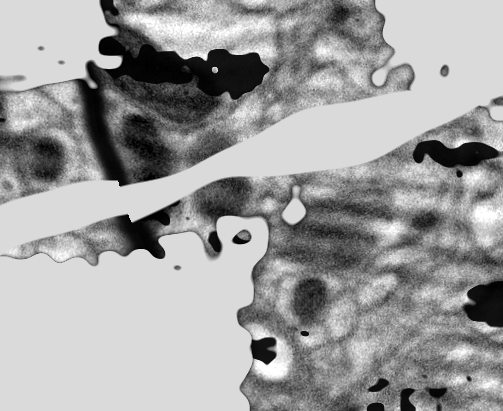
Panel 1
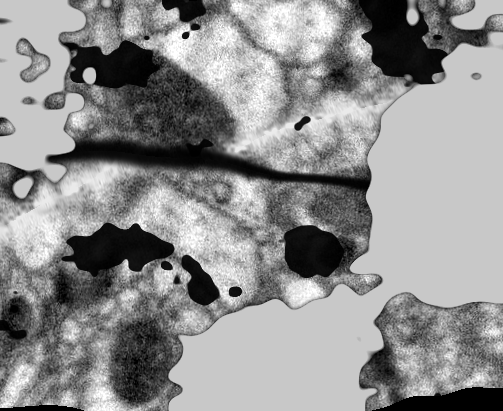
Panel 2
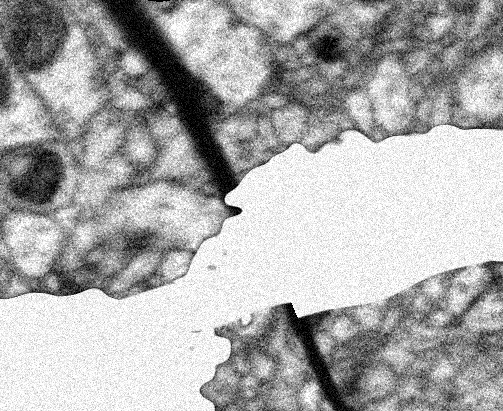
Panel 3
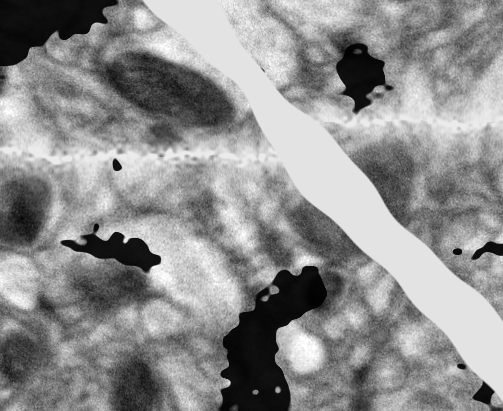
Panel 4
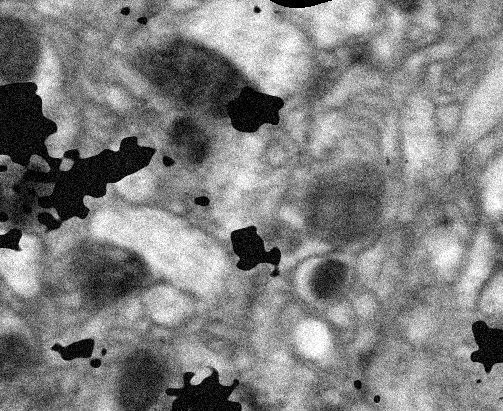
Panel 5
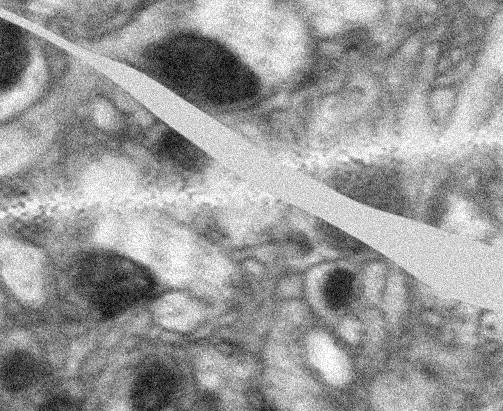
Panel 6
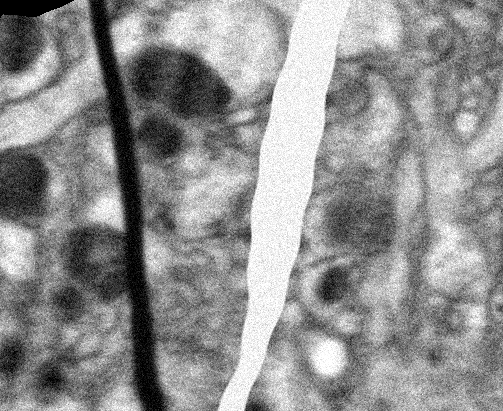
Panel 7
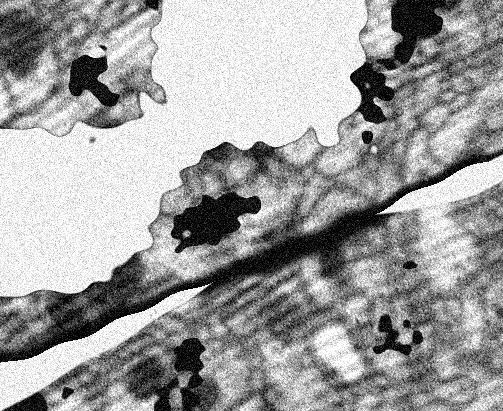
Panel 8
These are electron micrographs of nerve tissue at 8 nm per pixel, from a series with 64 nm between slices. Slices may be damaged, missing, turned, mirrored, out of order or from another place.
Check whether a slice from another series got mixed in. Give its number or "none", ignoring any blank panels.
none

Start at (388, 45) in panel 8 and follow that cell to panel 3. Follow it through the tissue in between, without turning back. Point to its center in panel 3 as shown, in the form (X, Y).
(288, 1)

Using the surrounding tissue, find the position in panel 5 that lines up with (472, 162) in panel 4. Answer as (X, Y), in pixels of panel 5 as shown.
(449, 172)

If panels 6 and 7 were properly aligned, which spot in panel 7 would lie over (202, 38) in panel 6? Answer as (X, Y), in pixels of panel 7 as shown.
(175, 51)

